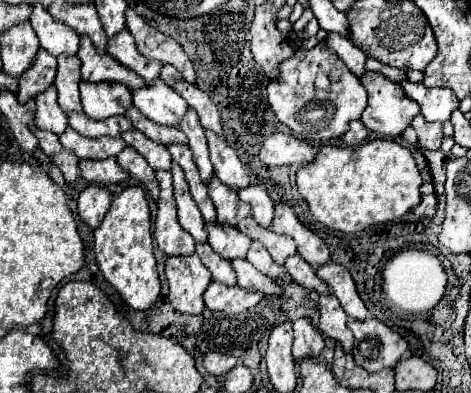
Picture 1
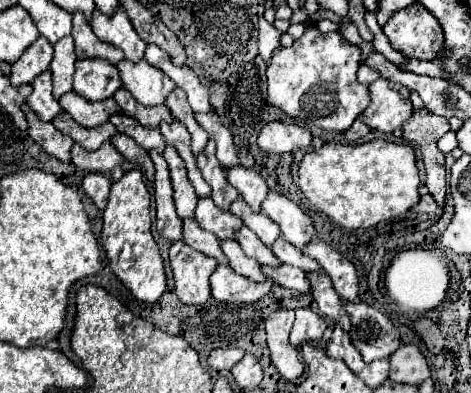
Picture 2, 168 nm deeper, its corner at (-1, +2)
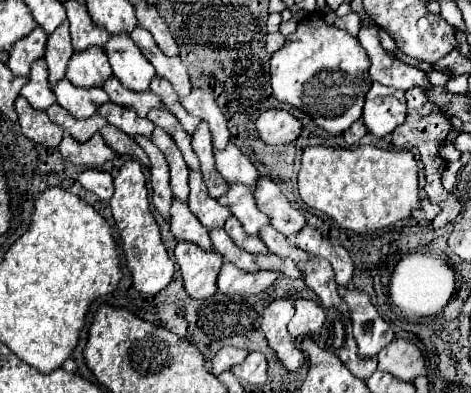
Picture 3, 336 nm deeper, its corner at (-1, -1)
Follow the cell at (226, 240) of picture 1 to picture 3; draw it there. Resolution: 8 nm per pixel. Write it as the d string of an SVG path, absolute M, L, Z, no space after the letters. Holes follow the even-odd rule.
M189 173L189 209L207 229L221 229L229 219L229 209L225 209L219 201L211 199L207 187L203 183L201 173Z

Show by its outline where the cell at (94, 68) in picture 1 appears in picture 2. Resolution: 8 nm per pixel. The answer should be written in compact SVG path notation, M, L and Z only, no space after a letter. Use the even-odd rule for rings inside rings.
M79 12L73 14L71 36L75 38L75 54L79 60L81 58L107 58L111 64L117 64L119 60L123 60L123 50L99 40L93 34L87 18Z

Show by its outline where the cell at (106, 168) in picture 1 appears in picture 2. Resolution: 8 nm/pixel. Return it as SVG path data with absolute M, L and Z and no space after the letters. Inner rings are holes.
M75 142L71 148L71 162L75 166L79 166L81 170L111 172L115 166L119 166L123 162L123 156L115 150L115 146L111 142L105 142L101 148L91 150L91 152L77 146L77 142Z

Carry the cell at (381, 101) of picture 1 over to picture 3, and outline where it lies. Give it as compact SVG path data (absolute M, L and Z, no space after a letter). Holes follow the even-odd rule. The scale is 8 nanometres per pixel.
M373 83L363 105L363 123L375 137L385 137L405 121L405 99L397 99L397 91Z

